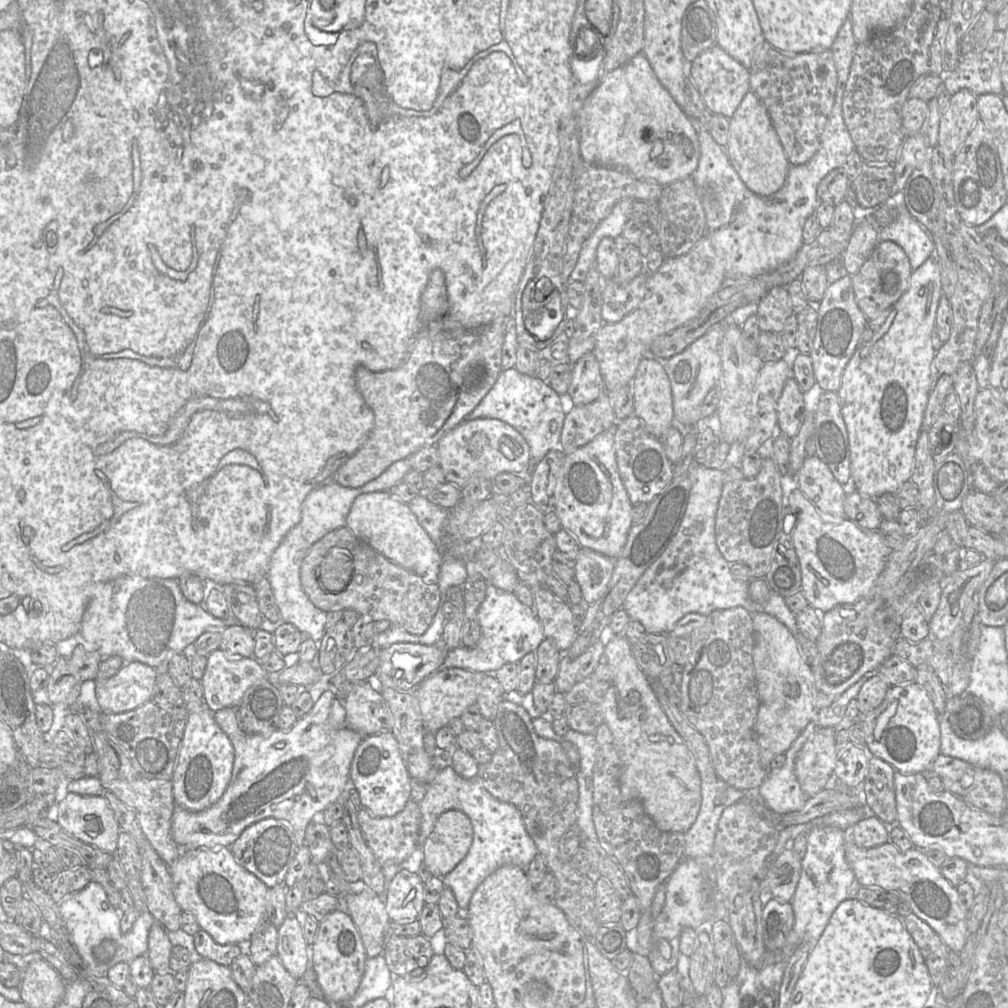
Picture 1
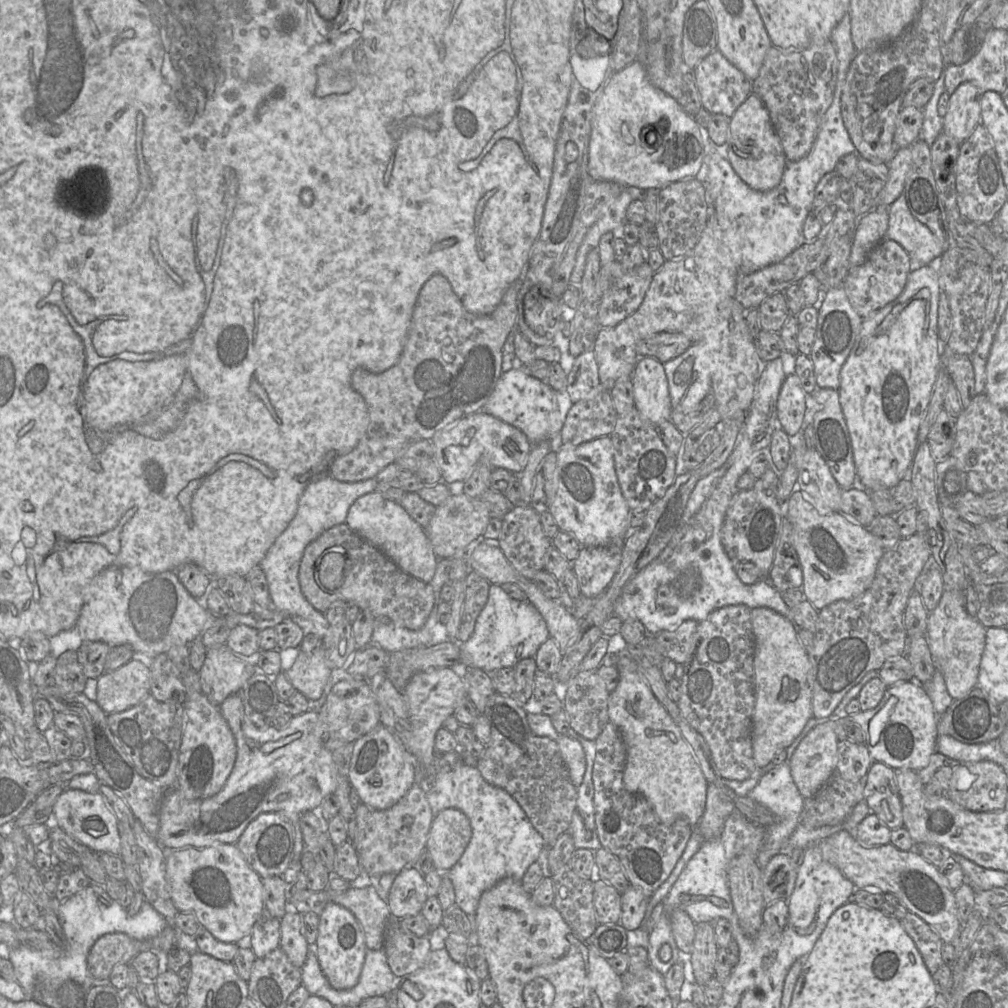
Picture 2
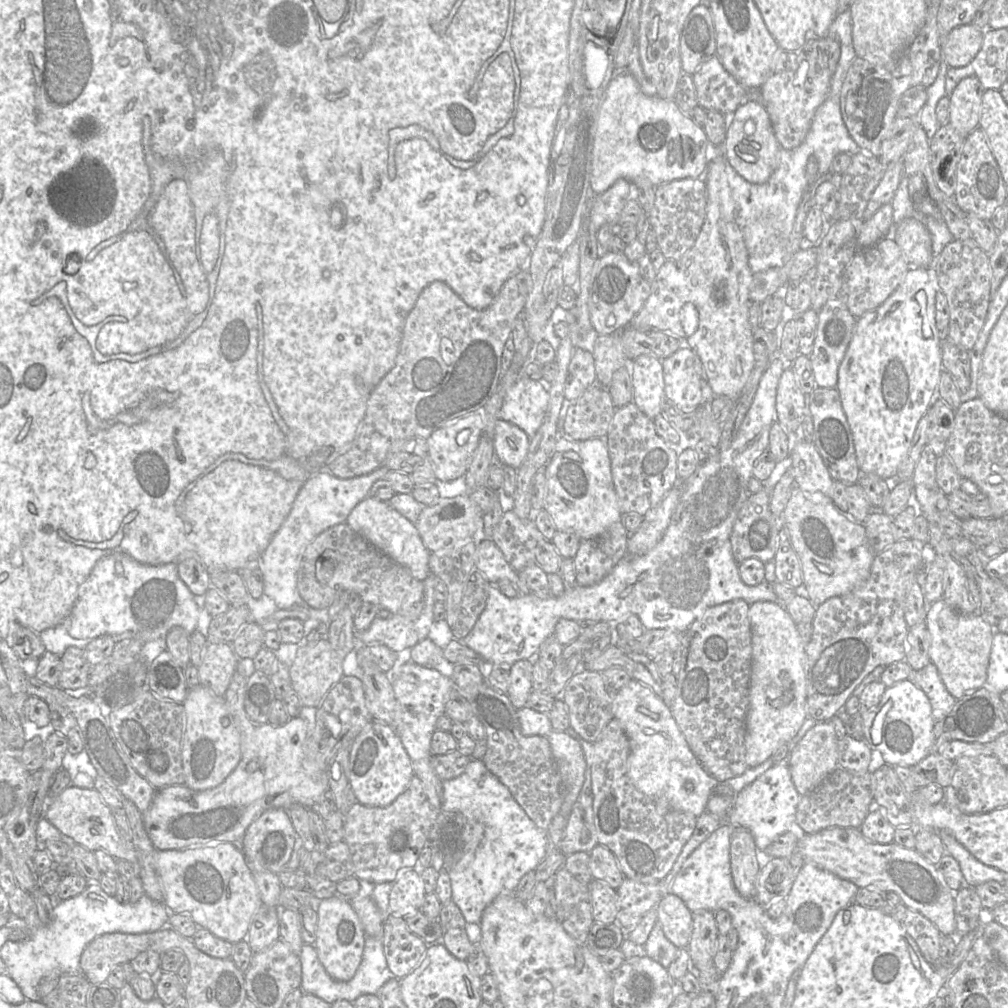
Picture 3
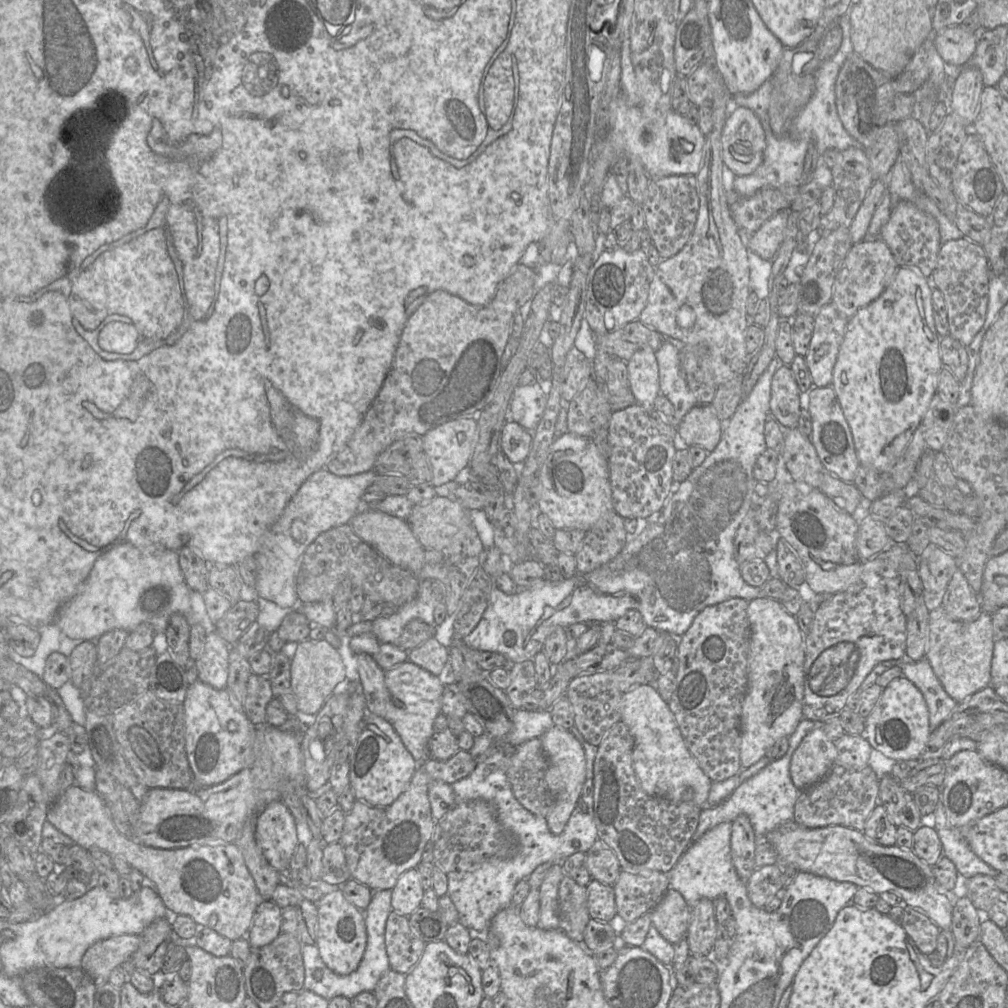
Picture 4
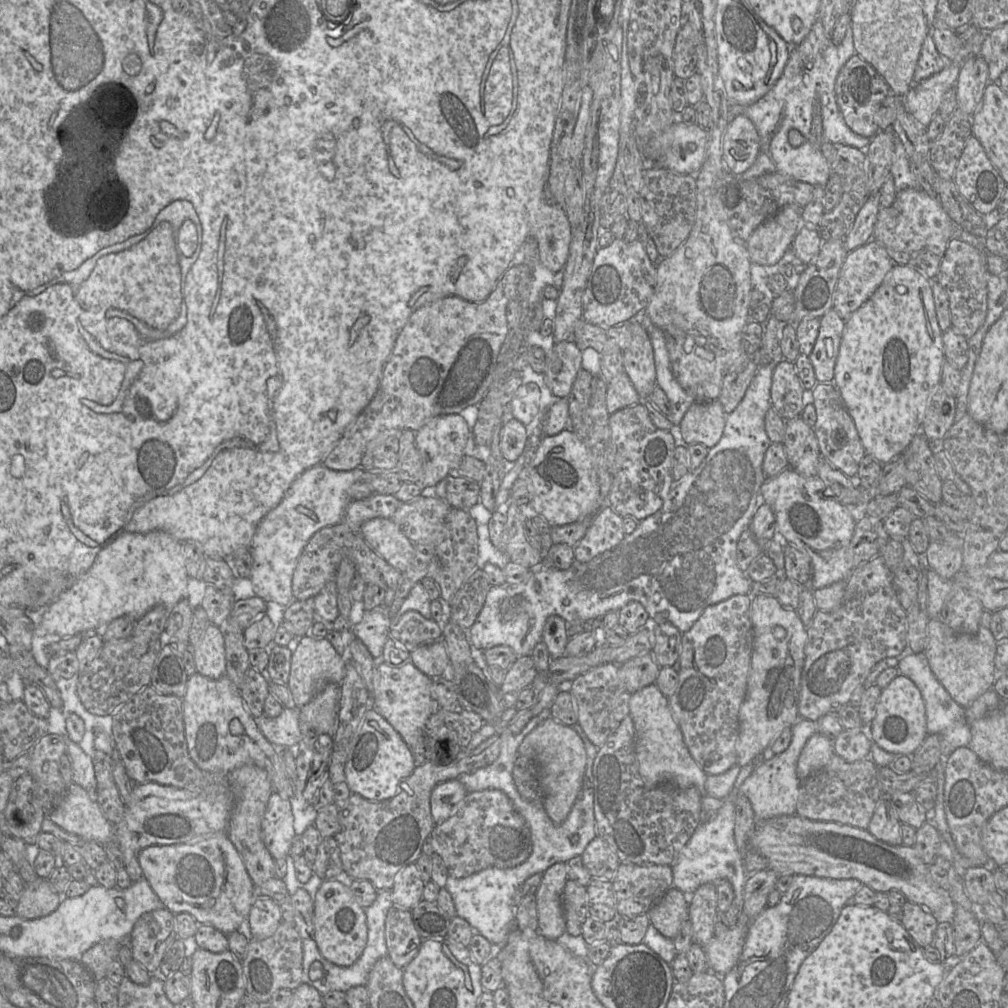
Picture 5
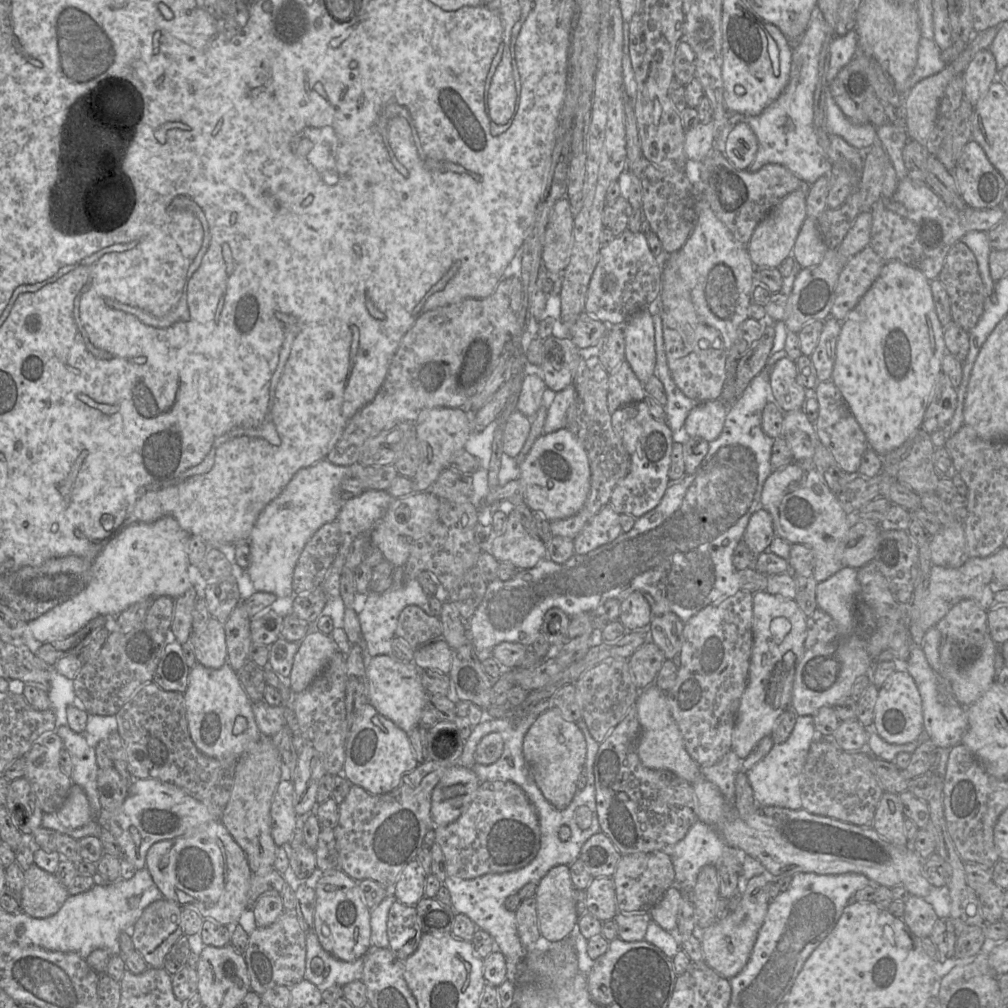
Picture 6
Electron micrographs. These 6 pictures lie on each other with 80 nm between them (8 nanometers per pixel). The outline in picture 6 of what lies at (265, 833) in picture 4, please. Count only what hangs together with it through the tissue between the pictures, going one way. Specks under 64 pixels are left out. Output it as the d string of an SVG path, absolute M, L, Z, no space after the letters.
M281 780L275 791L271 809L271 835L277 847L291 841L296 829L294 785L292 780Z

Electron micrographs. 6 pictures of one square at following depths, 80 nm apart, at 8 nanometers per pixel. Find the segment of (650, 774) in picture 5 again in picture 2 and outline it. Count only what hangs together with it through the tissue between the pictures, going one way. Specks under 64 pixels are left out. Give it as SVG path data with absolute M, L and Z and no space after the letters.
M607 652L603 663L613 663L619 672L618 686L609 696L608 715L609 722L620 731L626 749L626 767L623 776L625 789L630 793L642 795L651 804L663 824L672 825L677 819L685 818L692 827L695 827L704 814L708 782L691 746L683 738L679 727L667 710L652 693L633 658L626 653L609 655Z

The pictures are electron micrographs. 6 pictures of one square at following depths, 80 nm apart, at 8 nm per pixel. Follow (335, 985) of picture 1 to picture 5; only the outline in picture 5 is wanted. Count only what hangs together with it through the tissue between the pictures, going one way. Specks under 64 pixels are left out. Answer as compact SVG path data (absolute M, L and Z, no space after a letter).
M323 881L314 895L314 934L321 955L329 962L349 967L363 953L368 937L365 909L356 901L347 881Z

